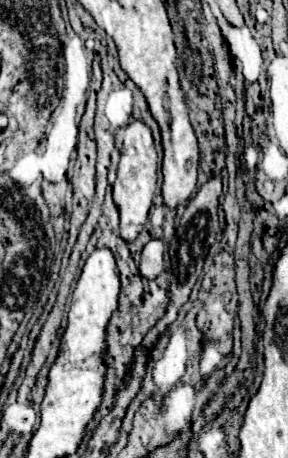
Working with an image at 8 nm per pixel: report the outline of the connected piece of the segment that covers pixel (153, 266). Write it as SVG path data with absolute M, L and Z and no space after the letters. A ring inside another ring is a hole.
M160 240L148 242L142 250L140 260L140 274L148 280L156 278L164 270L164 244Z

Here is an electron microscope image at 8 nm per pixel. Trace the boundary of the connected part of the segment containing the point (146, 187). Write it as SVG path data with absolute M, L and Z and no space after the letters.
M134 120L124 128L124 144L120 150L120 166L116 172L114 182L114 202L120 210L120 236L126 242L132 242L140 230L144 228L148 220L148 210L152 206L152 198L156 192L156 180L158 180L158 154L152 138L152 130L140 122Z

